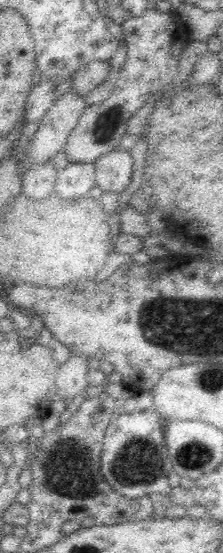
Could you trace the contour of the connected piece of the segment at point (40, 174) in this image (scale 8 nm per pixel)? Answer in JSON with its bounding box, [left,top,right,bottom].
[22,160,57,199]

